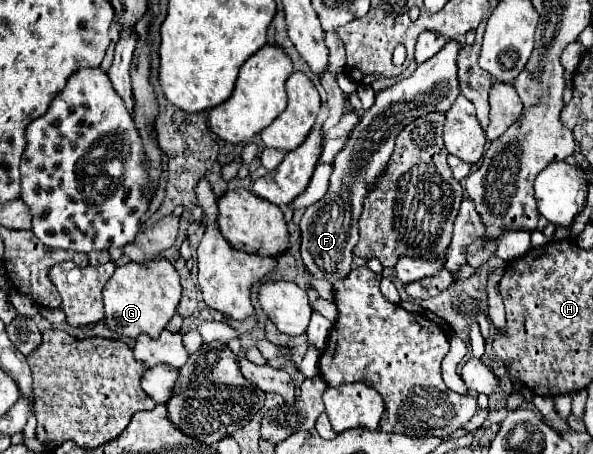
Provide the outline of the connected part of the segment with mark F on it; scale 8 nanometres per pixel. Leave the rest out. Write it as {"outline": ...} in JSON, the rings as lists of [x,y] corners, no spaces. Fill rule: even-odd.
{"outline":[[[448,40],[444,48],[436,56],[420,64],[410,78],[376,94],[374,106],[362,114],[358,126],[352,130],[346,142],[346,148],[334,160],[334,172],[330,176],[328,192],[322,196],[320,202],[306,208],[300,222],[300,252],[306,270],[314,278],[324,278],[334,284],[350,274],[352,248],[358,242],[358,218],[362,212],[362,202],[368,196],[366,184],[370,184],[370,178],[376,178],[380,170],[388,164],[394,150],[394,140],[406,124],[414,122],[414,118],[420,118],[422,114],[446,112],[452,106],[456,96],[460,94],[456,78],[458,50],[460,42]]]}

